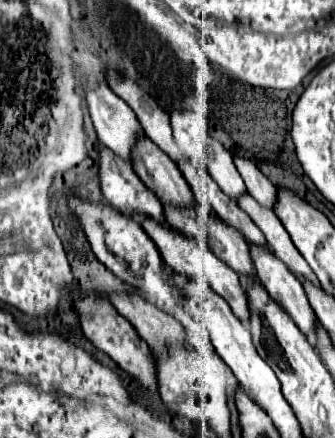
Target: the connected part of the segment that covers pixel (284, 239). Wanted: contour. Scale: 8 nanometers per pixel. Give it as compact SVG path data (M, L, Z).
M245 192L245 196L241 196L241 208L245 208L245 212L257 224L257 228L261 228L269 246L277 252L277 256L281 256L281 260L285 260L285 264L289 264L293 274L297 274L297 276L303 274L313 284L317 284L317 278L313 276L313 270L309 268L309 264L305 264L305 258L293 246L293 242L291 242L287 230L283 228L281 220L269 208L257 204L257 200L249 192Z

